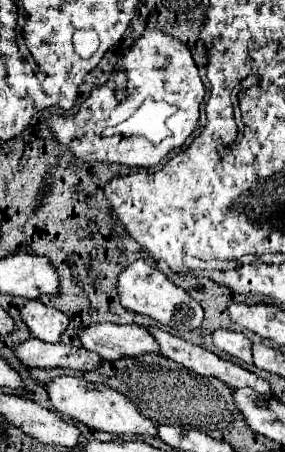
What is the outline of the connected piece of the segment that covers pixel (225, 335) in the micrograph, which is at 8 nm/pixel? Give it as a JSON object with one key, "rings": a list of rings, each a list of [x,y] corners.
{"rings":[[[216,330],[212,334],[212,342],[218,350],[228,352],[230,356],[238,358],[244,364],[252,364],[252,342],[242,332],[232,330]]]}

